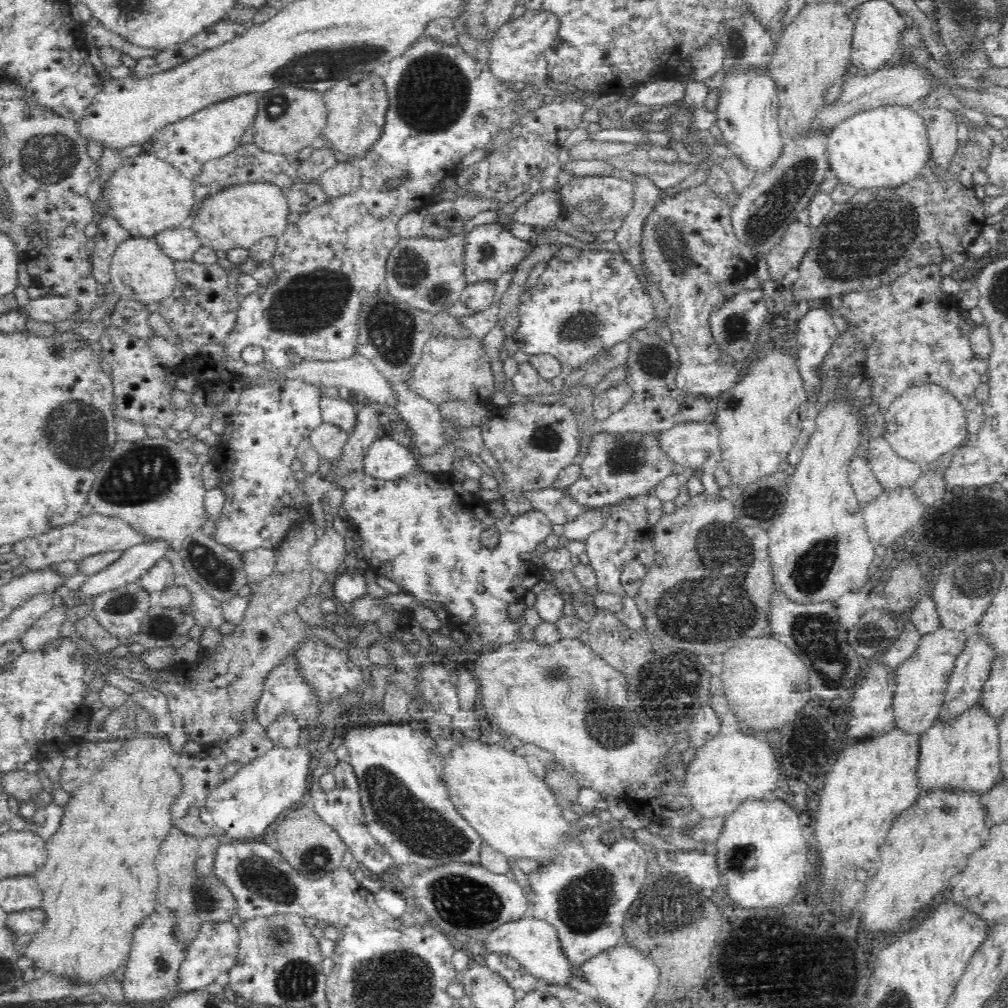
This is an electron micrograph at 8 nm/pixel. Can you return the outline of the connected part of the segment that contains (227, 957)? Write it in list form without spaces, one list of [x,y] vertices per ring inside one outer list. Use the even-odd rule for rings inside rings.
[[[202,921],[201,929],[187,948],[182,963],[181,992],[204,990],[212,982],[223,981],[228,972],[234,968],[234,964],[237,963],[239,944],[239,930],[230,921],[221,923]]]

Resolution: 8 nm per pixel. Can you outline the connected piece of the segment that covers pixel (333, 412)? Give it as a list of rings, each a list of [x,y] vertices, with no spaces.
[[[343,394],[333,398],[324,396],[321,398],[320,406],[324,421],[346,431],[348,436],[354,432],[357,416],[353,400],[348,395]]]

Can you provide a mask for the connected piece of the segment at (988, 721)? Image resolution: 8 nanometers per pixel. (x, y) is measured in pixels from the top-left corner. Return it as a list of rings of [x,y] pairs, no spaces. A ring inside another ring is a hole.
[[[979,701],[966,712],[954,717],[937,717],[930,728],[920,735],[918,778],[921,790],[930,788],[956,788],[965,790],[990,790],[1001,780],[1000,718]]]

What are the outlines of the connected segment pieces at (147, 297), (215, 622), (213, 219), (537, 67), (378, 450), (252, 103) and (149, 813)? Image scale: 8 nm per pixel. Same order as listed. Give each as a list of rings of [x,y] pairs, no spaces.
[[[134,237],[123,240],[116,249],[110,265],[110,289],[128,298],[156,306],[159,301],[172,295],[177,283],[173,258],[157,243],[155,237]]]
[[[168,550],[166,559],[174,566],[176,574],[175,584],[190,589],[192,602],[190,609],[195,617],[196,625],[203,627],[204,632],[199,640],[201,654],[219,644],[225,633],[226,621],[224,613],[226,605],[217,598],[213,598],[201,585],[199,585],[185,570],[182,558],[178,552]]]
[[[244,183],[226,186],[203,201],[189,221],[196,232],[201,246],[212,248],[223,254],[233,248],[250,248],[268,236],[280,236],[289,225],[289,206],[282,192],[275,184]]]
[[[527,10],[522,15],[515,15],[509,23],[503,25],[498,31],[489,36],[490,58],[486,61],[490,64],[494,76],[502,81],[516,85],[528,83],[541,83],[547,81],[547,59],[545,51],[550,48],[559,32],[559,19],[550,12]]]
[[[391,434],[376,439],[363,460],[365,473],[380,480],[401,479],[418,465],[412,445]]]
[[[254,92],[211,104],[178,122],[168,124],[157,134],[150,152],[174,165],[186,178],[192,180],[198,176],[205,162],[222,158],[240,146],[240,138],[257,114],[256,98],[250,94]]]
[[[138,729],[128,730],[120,736],[122,738],[124,734],[128,734],[126,738],[122,738],[122,739],[125,739],[125,742],[128,742],[128,748],[126,748],[126,754],[121,754],[120,756],[116,756],[116,760],[120,760],[120,762],[106,762],[106,764],[102,766],[102,770],[100,770],[98,774],[94,774],[94,776],[90,778],[90,782],[88,782],[88,784],[84,784],[84,786],[80,787],[80,790],[76,789],[76,792],[73,792],[72,794],[70,794],[70,798],[72,798],[72,800],[70,800],[70,802],[67,802],[64,806],[65,809],[64,809],[64,816],[62,817],[62,824],[60,824],[60,828],[58,828],[58,830],[56,831],[56,834],[54,834],[54,836],[52,836],[52,838],[48,840],[47,851],[49,852],[50,856],[48,856],[48,860],[46,863],[44,863],[44,866],[40,870],[32,874],[37,880],[37,883],[39,884],[39,887],[42,889],[42,892],[44,894],[42,902],[40,904],[40,909],[42,909],[44,914],[46,914],[46,918],[45,918],[46,924],[44,924],[44,921],[43,921],[42,928],[38,929],[38,932],[34,932],[33,938],[29,942],[29,944],[25,946],[23,949],[20,949],[21,953],[28,956],[28,958],[32,958],[32,960],[34,960],[33,966],[36,969],[37,975],[44,974],[44,973],[54,974],[54,976],[59,976],[62,979],[71,980],[71,983],[75,984],[75,987],[78,987],[78,990],[81,993],[90,992],[93,995],[95,995],[95,983],[97,983],[98,980],[100,980],[100,978],[104,978],[105,976],[110,976],[110,974],[116,972],[116,970],[120,968],[120,965],[122,964],[125,965],[128,962],[130,951],[133,950],[133,942],[134,942],[133,936],[134,936],[135,928],[142,922],[142,920],[149,918],[150,915],[154,914],[154,912],[157,912],[159,909],[161,909],[159,905],[158,905],[158,908],[156,908],[156,904],[158,904],[158,902],[156,902],[156,896],[158,896],[158,890],[156,890],[156,888],[158,888],[159,886],[158,884],[159,876],[158,874],[156,874],[156,866],[154,866],[154,860],[156,860],[156,854],[158,854],[158,848],[160,848],[160,844],[164,842],[164,838],[168,836],[170,829],[173,827],[173,818],[172,818],[172,815],[170,814],[170,806],[172,806],[172,802],[174,802],[174,799],[180,794],[181,781],[180,781],[179,775],[176,773],[176,770],[172,769],[172,765],[170,765],[170,758],[172,758],[172,756],[174,756],[174,754],[177,753],[177,751],[179,751],[179,740],[175,741],[175,740],[167,740],[164,737],[160,738],[160,735],[157,732],[155,732],[155,730],[153,729],[148,729],[148,730],[144,729],[144,732],[146,732],[146,734],[150,734],[150,736],[146,736],[146,734],[134,734],[134,732],[138,732]]]

